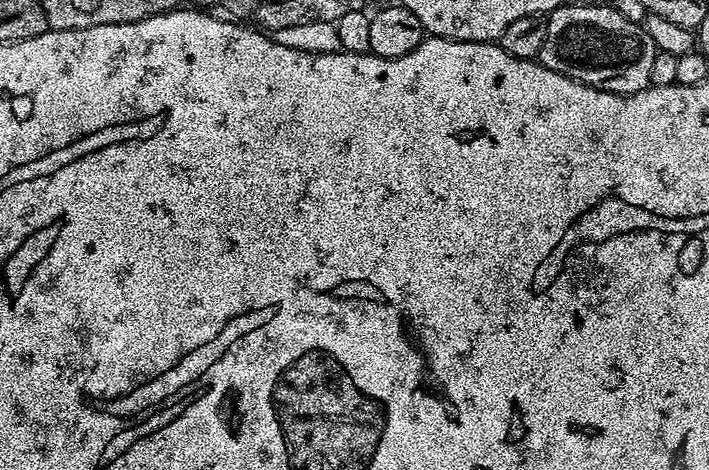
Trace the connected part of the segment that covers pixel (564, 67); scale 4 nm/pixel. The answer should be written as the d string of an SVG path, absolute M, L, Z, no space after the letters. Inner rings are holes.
M592 2L582 6L562 6L555 8L547 21L546 42L542 42L538 57L542 66L619 96L629 96L652 84L650 69L657 53L654 38L646 34L643 24L622 18L615 6L608 5L607 8Z

